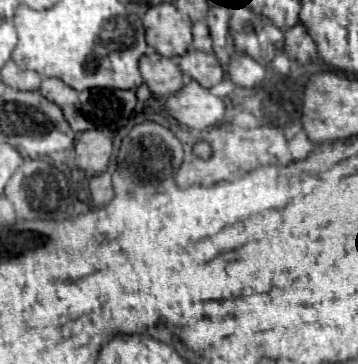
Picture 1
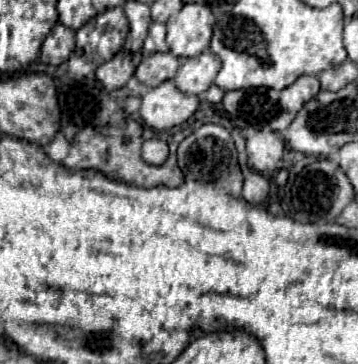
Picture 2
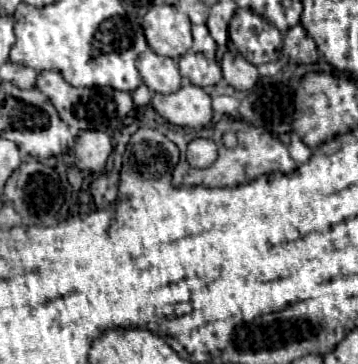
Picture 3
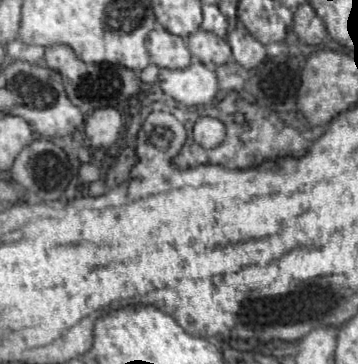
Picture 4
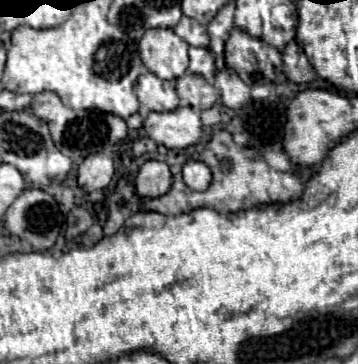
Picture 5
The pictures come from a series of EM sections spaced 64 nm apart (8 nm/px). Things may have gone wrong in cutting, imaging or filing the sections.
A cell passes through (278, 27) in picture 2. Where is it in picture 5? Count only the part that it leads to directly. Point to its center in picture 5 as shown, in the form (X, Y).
(86, 61)

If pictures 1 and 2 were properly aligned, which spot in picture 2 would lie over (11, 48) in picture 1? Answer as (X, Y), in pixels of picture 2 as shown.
(346, 48)

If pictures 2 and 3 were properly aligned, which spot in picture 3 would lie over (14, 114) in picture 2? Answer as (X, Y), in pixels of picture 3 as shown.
(343, 114)

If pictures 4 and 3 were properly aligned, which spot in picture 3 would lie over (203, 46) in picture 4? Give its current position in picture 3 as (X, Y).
(193, 68)

